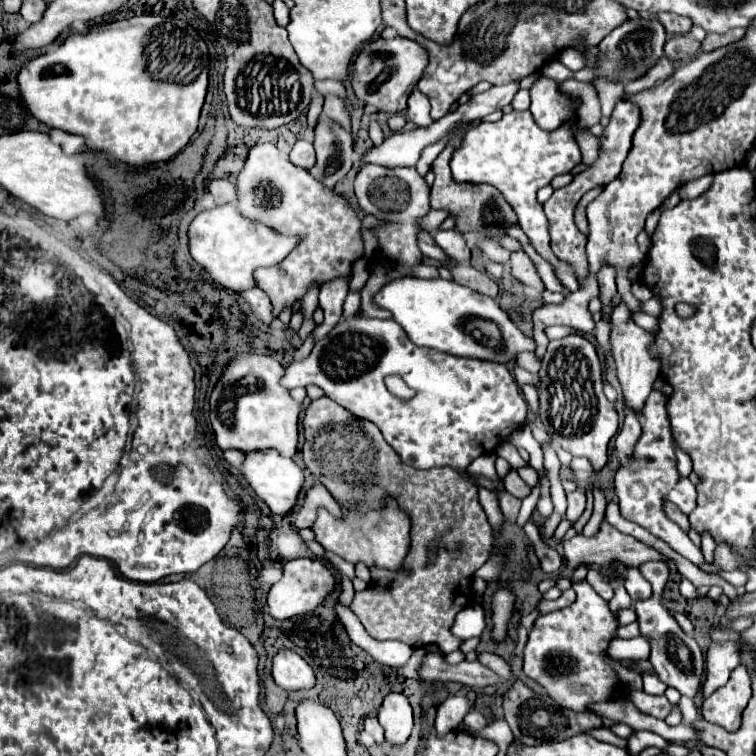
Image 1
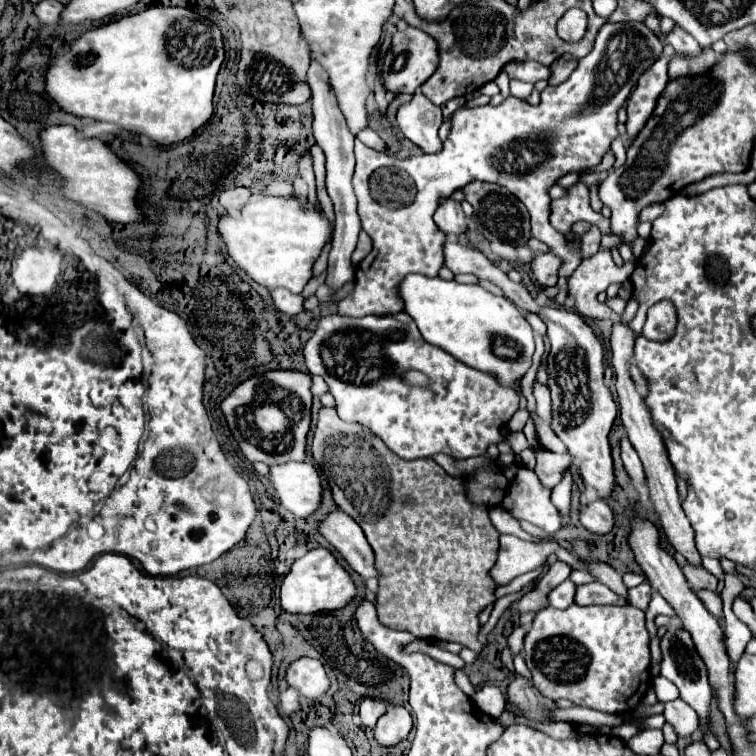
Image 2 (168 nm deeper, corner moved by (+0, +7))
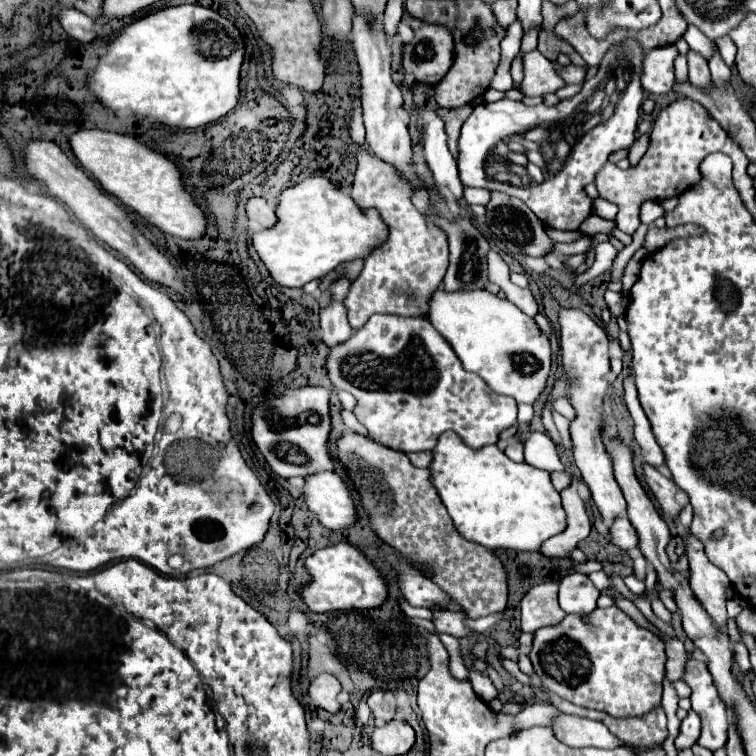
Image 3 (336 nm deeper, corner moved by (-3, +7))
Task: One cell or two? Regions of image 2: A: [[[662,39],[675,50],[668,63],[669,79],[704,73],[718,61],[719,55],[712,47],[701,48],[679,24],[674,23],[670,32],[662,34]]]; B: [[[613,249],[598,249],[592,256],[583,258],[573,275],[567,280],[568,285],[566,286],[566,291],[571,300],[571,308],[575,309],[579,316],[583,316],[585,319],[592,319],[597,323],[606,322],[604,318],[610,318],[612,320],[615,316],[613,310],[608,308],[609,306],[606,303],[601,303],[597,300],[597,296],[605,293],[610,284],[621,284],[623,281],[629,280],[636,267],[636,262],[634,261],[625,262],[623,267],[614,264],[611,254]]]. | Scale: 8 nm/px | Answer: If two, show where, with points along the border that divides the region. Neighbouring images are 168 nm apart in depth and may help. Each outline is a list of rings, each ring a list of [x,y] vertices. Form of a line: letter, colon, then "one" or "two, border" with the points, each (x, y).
A: two, border (701, 48), (696, 54), (675, 53)
B: one

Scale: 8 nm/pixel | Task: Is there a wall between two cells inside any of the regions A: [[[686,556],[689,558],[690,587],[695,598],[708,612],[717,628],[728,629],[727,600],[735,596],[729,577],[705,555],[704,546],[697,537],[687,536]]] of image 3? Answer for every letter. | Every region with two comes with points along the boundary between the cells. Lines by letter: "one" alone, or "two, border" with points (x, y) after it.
A: one

